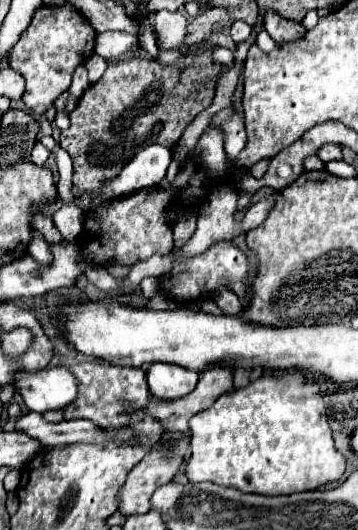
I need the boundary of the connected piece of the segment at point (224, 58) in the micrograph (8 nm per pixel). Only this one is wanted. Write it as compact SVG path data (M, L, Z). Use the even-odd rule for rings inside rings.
M213 45L213 47L211 47L211 57L213 57L217 63L221 63L221 65L227 65L227 67L233 65L233 53L231 53L229 49L225 49L225 47Z

